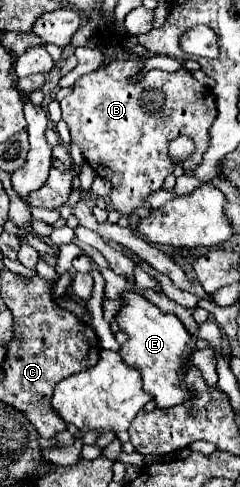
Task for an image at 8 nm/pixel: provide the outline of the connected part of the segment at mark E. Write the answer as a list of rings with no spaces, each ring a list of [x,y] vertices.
[[[122,292],[120,300],[124,304],[116,314],[116,322],[118,322],[118,328],[124,330],[128,336],[128,340],[120,344],[120,356],[128,366],[134,366],[136,370],[140,370],[144,390],[152,396],[152,400],[156,402],[156,408],[172,408],[184,402],[188,394],[184,394],[182,390],[180,370],[188,350],[188,340],[190,340],[188,330],[174,314],[162,312],[160,308],[156,308],[136,292]]]

